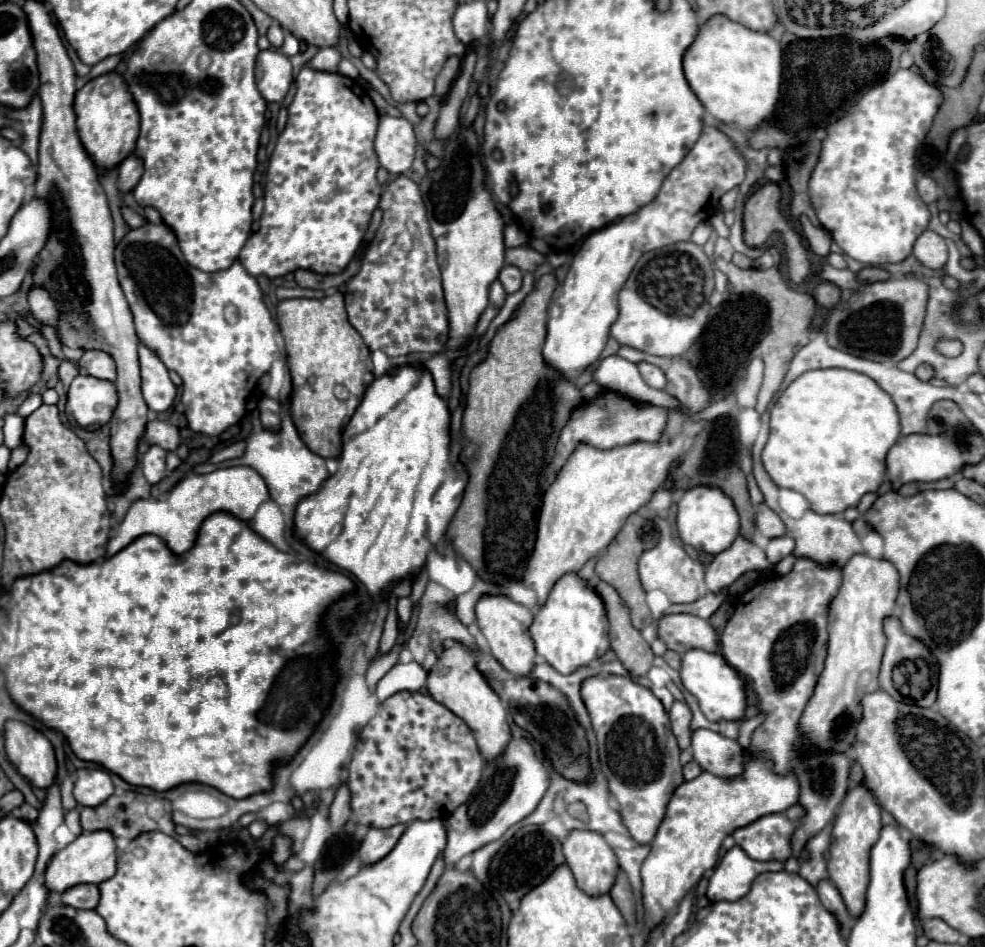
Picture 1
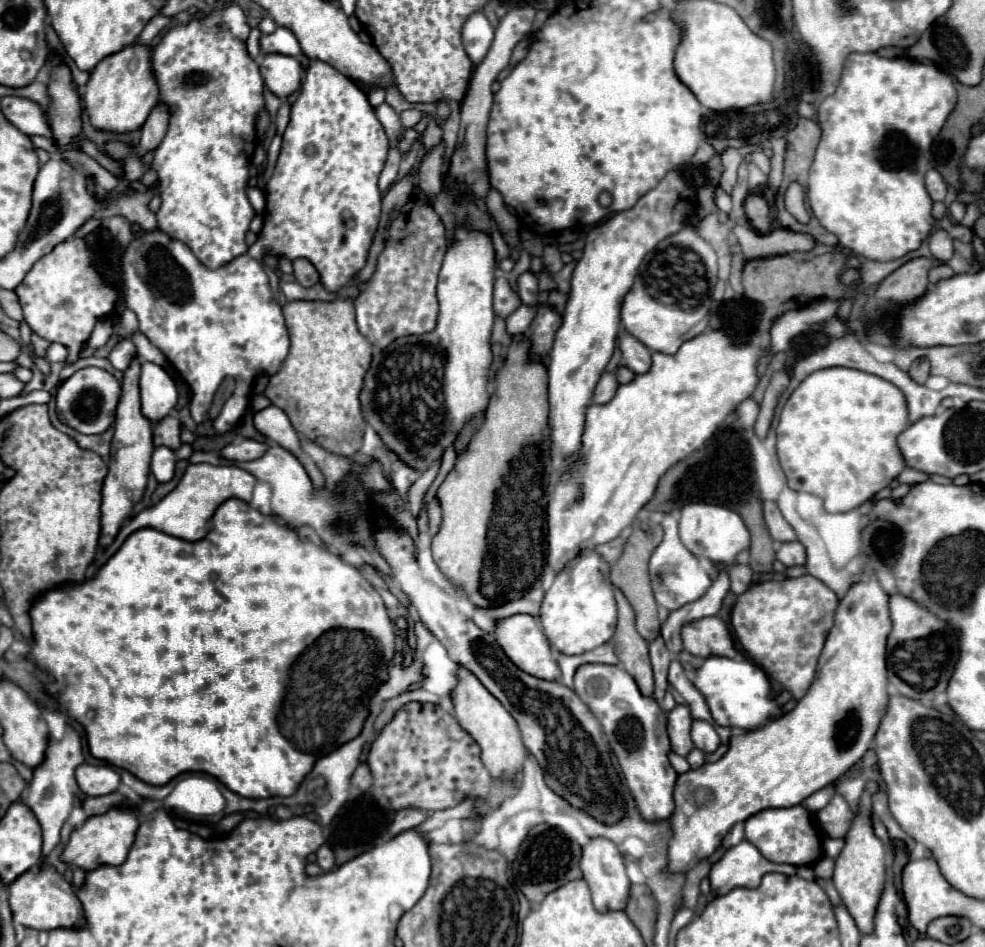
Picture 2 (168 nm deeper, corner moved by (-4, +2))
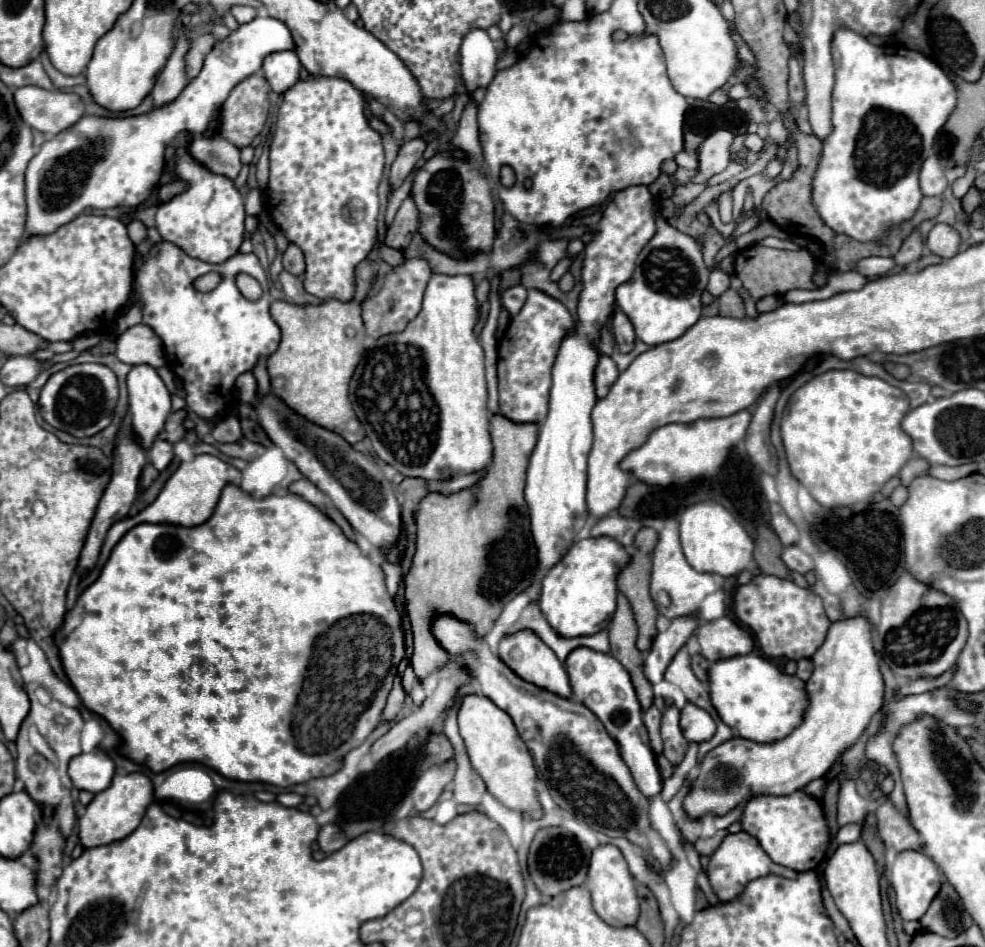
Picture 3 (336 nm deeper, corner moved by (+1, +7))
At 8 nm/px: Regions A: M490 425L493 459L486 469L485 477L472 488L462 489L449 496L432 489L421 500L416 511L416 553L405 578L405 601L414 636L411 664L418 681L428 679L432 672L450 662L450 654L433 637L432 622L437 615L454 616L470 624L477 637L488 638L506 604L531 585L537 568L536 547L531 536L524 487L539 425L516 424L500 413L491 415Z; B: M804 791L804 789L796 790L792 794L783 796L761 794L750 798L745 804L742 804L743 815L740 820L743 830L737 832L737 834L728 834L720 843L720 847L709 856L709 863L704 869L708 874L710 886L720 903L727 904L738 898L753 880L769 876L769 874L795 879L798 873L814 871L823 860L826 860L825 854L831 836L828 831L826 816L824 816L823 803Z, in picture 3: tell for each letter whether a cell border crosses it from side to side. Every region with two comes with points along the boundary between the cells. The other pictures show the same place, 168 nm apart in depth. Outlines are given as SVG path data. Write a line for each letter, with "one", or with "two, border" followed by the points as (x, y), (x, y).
A: one
B: two, border (743, 830), (758, 840), (765, 853), (773, 861), (799, 872)

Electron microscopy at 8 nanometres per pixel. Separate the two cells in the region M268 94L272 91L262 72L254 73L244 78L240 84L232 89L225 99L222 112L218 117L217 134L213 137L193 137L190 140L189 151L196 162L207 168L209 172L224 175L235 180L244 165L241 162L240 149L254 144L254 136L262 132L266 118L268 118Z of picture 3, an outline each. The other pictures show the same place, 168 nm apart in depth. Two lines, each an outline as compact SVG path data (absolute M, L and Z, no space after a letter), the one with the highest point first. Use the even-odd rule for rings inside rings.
M262 72L244 78L240 84L232 89L231 94L224 101L222 112L218 117L217 134L239 149L254 144L252 141L254 136L262 132L266 118L268 118L268 108L270 108L268 94L271 96L272 91Z
M220 134L191 138L189 151L194 160L209 172L227 176L232 181L244 165L241 162L240 149L221 138Z

